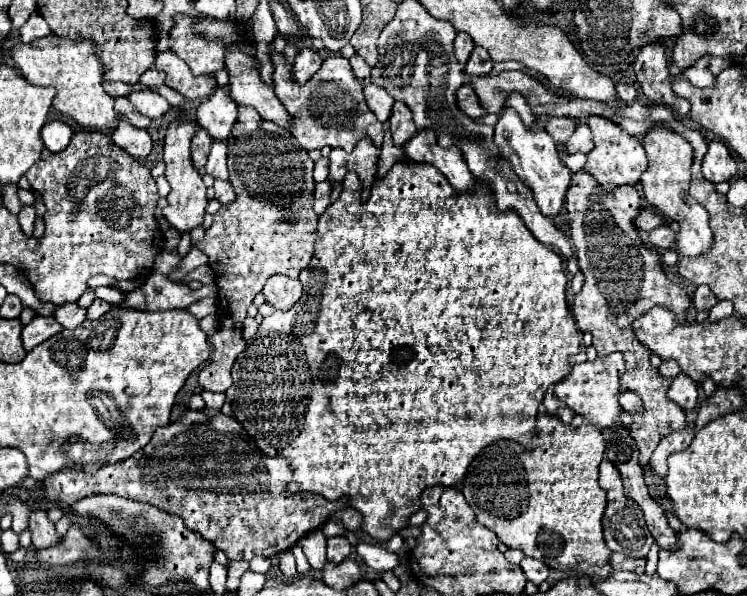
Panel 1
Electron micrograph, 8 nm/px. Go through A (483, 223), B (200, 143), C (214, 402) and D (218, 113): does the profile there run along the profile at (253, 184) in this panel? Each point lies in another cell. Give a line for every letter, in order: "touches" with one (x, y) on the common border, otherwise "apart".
A: touches (313, 249)
B: apart
C: touches (214, 391)
D: touches (234, 123)

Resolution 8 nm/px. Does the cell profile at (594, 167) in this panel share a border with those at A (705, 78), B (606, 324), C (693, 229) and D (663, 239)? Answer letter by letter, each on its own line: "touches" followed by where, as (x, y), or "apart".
A: apart
B: touches (601, 187)
C: touches (646, 159)
D: apart

